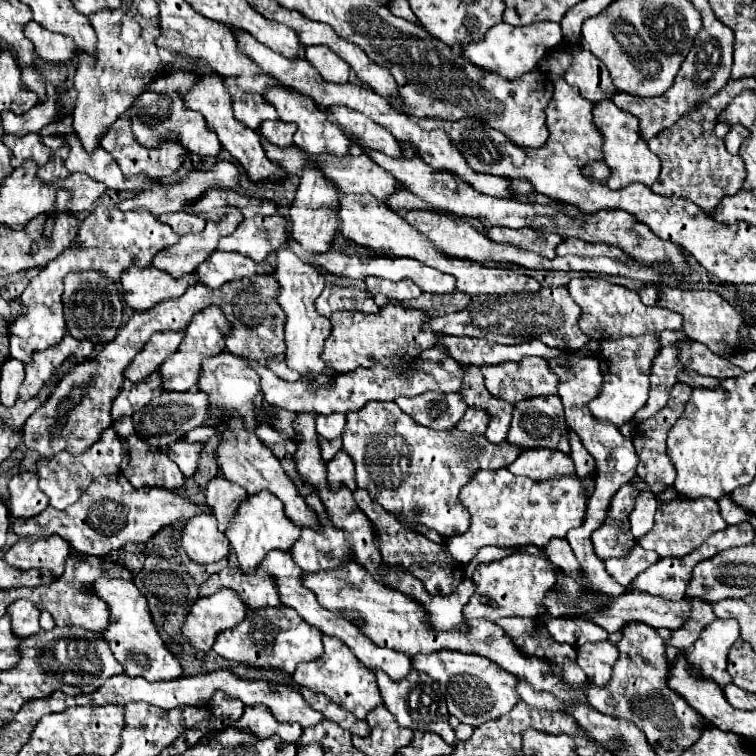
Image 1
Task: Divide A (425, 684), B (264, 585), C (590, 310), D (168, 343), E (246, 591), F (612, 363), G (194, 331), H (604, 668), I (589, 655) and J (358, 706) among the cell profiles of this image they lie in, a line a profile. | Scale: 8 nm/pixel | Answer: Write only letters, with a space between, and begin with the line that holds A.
A
B E
C
D
F
G
H I
J

